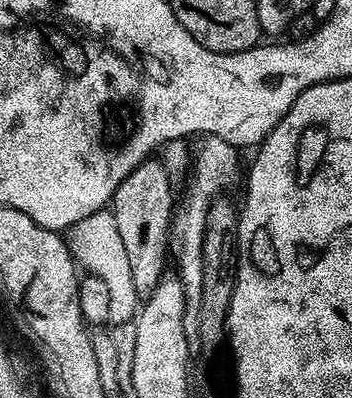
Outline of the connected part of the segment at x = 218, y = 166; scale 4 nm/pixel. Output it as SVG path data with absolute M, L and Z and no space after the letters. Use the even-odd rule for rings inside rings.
M207 135L201 140L203 143L198 147L198 156L192 159L192 167L194 163L194 180L190 185L192 191L188 199L189 205L179 208L176 218L173 220L172 227L176 232L176 241L178 237L178 271L176 271L176 278L181 281L182 288L184 289L184 297L186 298L186 334L194 337L198 334L198 314L200 313L200 281L204 281L204 261L202 260L202 246L204 245L204 233L206 232L206 217L201 210L194 211L193 207L199 209L205 208L211 202L212 196L221 187L234 187L239 186L240 180L244 175L244 163L238 160L240 155L239 148L233 147L228 141L224 141L215 135Z

